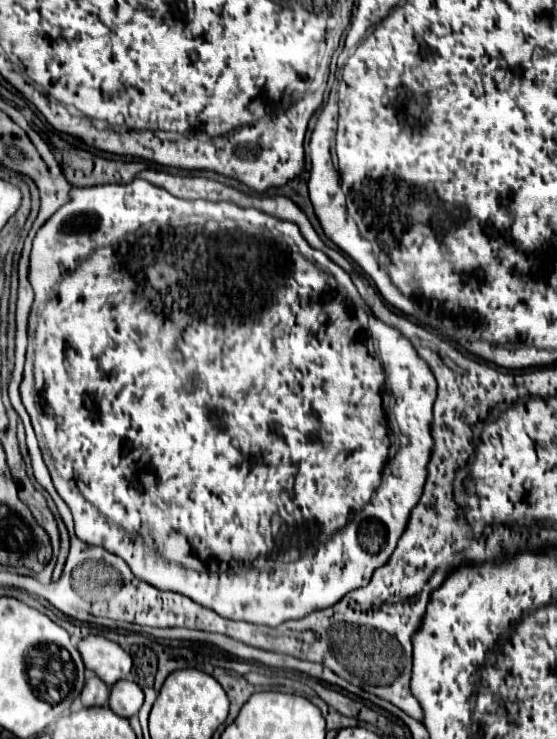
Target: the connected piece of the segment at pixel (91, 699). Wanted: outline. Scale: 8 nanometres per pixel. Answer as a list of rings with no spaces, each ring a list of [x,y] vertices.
[[[97,676],[89,678],[81,692],[83,706],[107,706],[109,704],[109,686]]]

